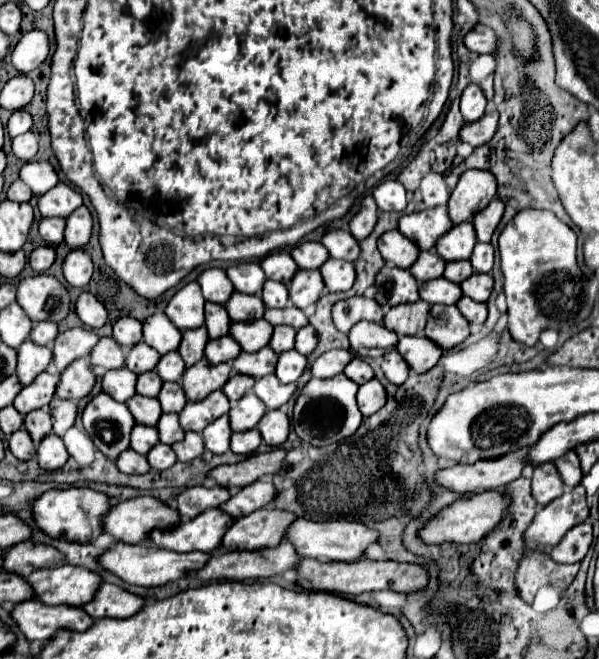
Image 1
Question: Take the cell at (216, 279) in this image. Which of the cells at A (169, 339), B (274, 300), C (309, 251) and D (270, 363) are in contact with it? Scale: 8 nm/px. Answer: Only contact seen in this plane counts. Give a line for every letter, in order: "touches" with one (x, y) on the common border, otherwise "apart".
A: apart
B: apart
C: apart
D: apart

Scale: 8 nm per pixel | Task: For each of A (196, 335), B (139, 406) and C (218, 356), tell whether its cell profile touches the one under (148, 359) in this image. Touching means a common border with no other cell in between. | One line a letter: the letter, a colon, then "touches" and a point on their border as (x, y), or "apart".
A: apart
B: apart
C: apart

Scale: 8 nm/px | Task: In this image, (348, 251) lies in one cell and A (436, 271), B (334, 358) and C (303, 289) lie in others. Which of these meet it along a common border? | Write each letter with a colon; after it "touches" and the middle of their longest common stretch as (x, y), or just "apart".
A: apart
B: apart
C: apart

